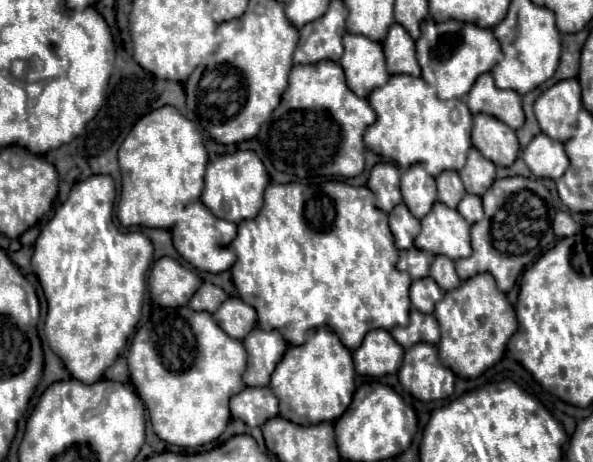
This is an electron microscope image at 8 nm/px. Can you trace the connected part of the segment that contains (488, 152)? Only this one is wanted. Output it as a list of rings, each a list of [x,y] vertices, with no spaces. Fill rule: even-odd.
[[[474,114],[472,146],[484,158],[490,158],[498,166],[510,166],[516,160],[516,156],[518,156],[518,138],[516,138],[514,130],[504,126],[504,122],[496,122],[496,118],[488,118],[488,114]]]

